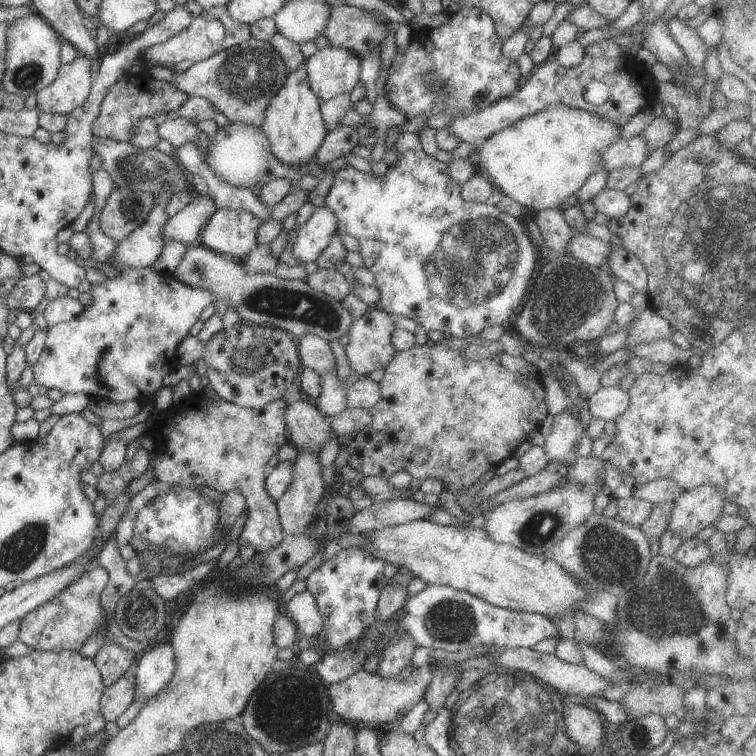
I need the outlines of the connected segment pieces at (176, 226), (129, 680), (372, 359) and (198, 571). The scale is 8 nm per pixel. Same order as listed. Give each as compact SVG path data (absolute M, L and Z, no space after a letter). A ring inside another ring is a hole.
M210 194L197 195L176 215L170 217L163 228L163 239L179 240L187 246L200 243L203 227L218 210Z
M139 659L133 660L130 668L112 686L104 689L101 698L101 714L108 721L117 718L134 702L135 674Z
M372 306L361 318L355 319L349 328L349 342L344 346L347 360L353 373L366 377L374 370L385 370L393 359L395 350L391 339L395 329L395 315Z
M216 559L198 564L182 574L152 576L150 579L151 585L166 604L171 604L175 602L181 594L191 592L193 588L202 583L206 575L217 567L217 562L218 560Z

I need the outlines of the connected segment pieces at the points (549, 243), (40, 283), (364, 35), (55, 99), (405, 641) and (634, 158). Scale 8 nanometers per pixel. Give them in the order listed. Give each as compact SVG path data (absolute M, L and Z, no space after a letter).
M542 209L536 211L535 224L545 240L545 246L550 248L551 256L558 253L565 254L565 246L569 238L575 233L566 222L563 211L560 209Z
M36 274L19 278L14 283L15 286L7 294L8 308L30 313L46 294L44 280Z
M349 5L331 8L323 35L333 47L342 47L363 59L370 51L380 50L387 28L364 9Z
M79 54L72 62L61 63L57 77L48 86L37 92L38 110L45 113L54 113L57 115L70 114L75 108L78 108L91 93L94 73L90 69L93 61L86 55Z
M402 633L392 640L380 654L379 668L376 674L382 677L398 677L401 670L412 663L412 655L417 642L412 636Z
M639 133L629 139L614 141L605 151L600 153L600 159L604 161L603 169L610 172L622 167L640 168L650 154L651 150L647 142Z

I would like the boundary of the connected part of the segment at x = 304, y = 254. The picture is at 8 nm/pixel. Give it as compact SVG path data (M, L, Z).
M325 204L315 207L312 216L301 226L293 244L294 256L303 263L314 264L319 252L322 252L337 232L337 218Z

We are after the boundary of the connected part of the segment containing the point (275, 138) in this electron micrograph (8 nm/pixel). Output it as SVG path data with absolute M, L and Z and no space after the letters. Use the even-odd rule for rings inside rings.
M305 62L297 69L289 71L284 84L281 84L277 93L269 100L265 121L260 128L268 137L272 154L288 166L292 165L296 168L300 162L308 163L314 160L317 150L327 135L328 131L324 128L324 120L318 103L319 98L309 83Z

